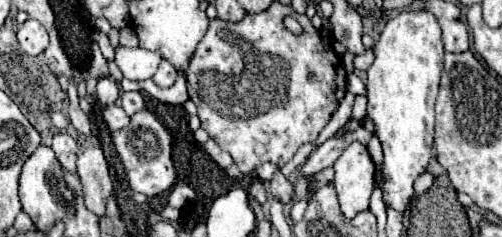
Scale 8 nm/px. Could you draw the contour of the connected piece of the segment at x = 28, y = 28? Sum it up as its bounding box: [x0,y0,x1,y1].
[17,20,49,56]

